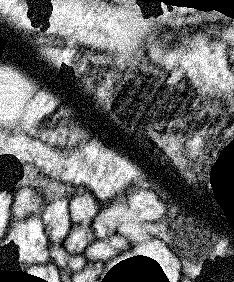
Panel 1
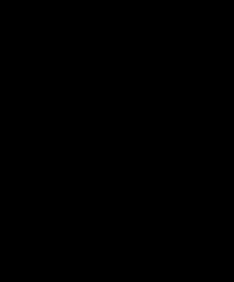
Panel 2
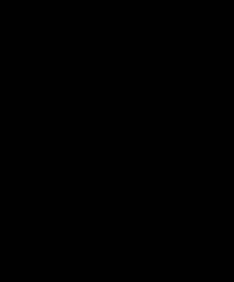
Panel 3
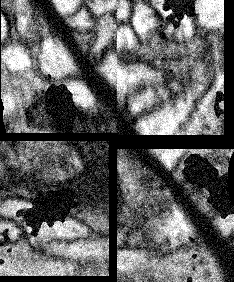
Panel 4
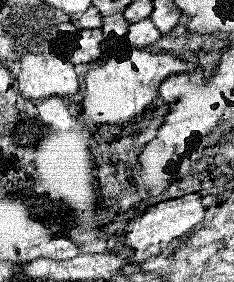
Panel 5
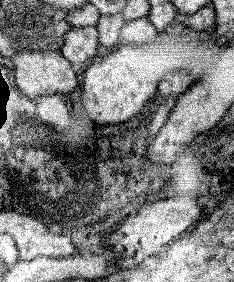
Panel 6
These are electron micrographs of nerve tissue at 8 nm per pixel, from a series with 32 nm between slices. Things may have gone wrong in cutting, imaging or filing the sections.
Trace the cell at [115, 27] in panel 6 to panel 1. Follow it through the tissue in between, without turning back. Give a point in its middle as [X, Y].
[105, 220]

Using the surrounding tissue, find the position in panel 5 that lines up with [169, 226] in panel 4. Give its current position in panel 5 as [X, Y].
[152, 232]

